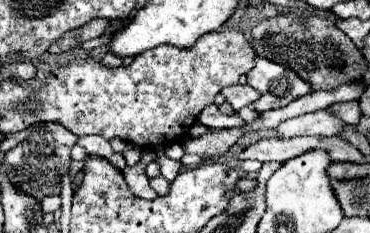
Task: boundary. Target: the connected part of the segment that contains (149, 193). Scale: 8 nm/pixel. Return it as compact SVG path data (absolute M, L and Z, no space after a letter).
M146 148L142 152L141 160L138 164L126 166L126 168L122 170L122 174L124 174L124 178L126 178L128 186L130 186L130 190L132 190L138 198L154 200L154 196L158 196L158 194L150 188L148 176L146 176L146 166L154 160L154 154L154 150Z

